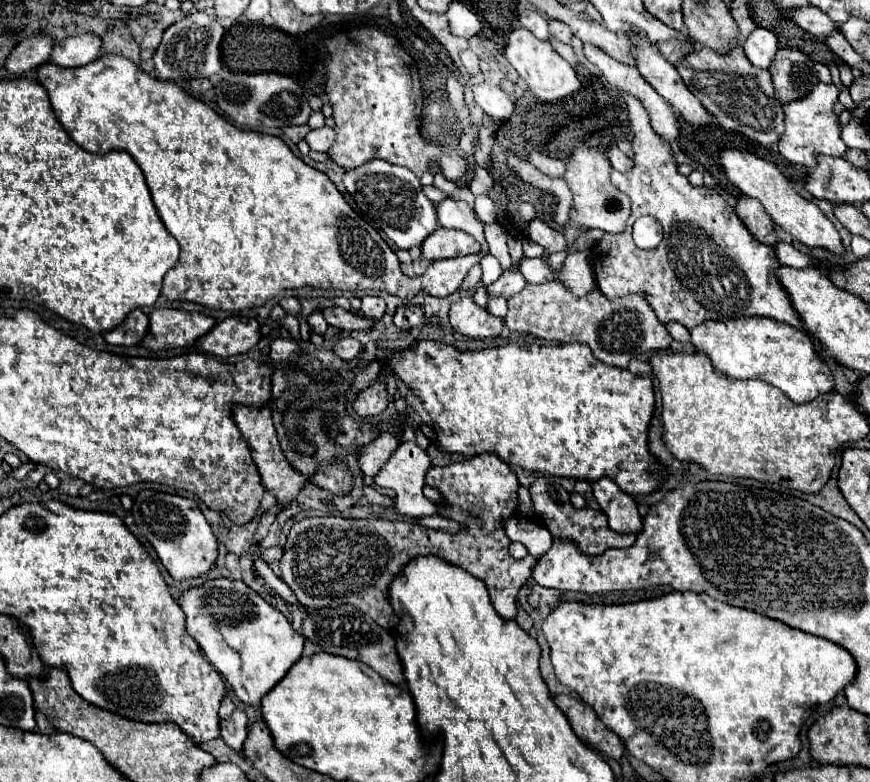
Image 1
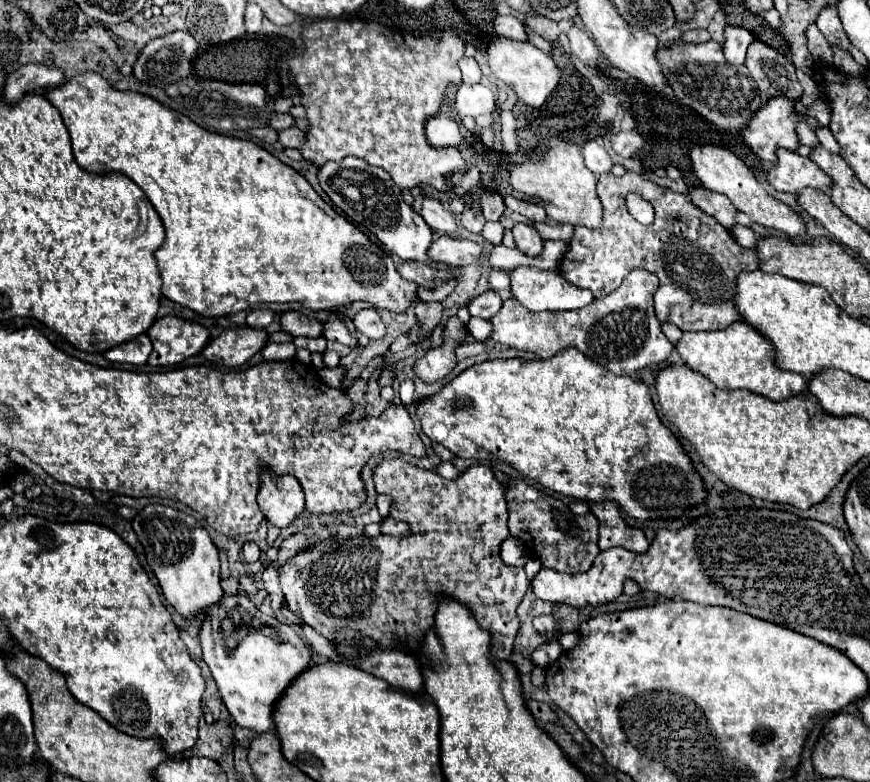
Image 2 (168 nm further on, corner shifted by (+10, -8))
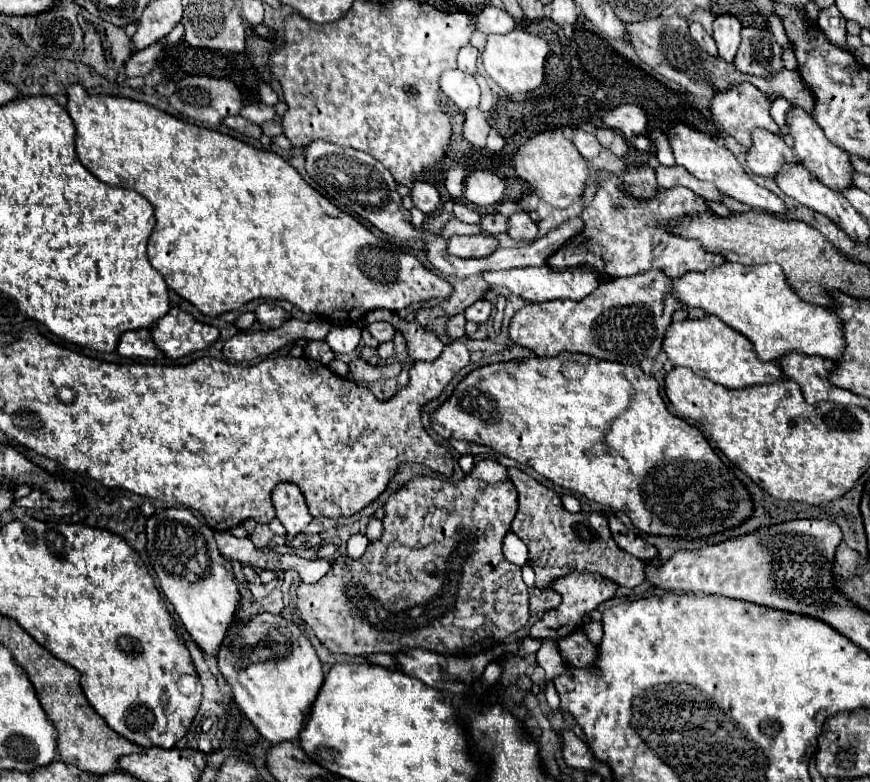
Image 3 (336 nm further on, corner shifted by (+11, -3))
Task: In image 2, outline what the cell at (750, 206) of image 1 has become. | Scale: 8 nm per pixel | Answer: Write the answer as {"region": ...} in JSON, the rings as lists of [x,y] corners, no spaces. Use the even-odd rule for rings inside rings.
{"region":[[[693,187],[693,189],[687,191],[687,195],[691,197],[691,201],[701,211],[705,211],[711,217],[715,217],[725,229],[731,229],[735,225],[735,213],[737,213],[737,209],[733,207],[733,203],[725,195],[713,193],[713,191],[703,189],[703,187]]]}

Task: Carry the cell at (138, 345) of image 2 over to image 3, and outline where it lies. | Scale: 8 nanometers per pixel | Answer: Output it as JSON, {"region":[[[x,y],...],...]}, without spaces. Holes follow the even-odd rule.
{"region":[[[134,330],[134,332],[126,332],[120,342],[116,352],[124,358],[146,358],[146,360],[156,360],[162,358],[160,350],[156,350],[156,346],[152,348],[152,338],[150,338],[150,330]]]}

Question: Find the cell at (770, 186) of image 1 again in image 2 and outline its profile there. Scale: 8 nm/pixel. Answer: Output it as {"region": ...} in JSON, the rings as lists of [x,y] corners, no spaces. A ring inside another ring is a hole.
{"region":[[[695,145],[689,149],[689,159],[691,159],[693,171],[695,171],[697,179],[703,183],[703,187],[727,195],[739,211],[743,211],[751,217],[751,221],[755,221],[763,227],[771,227],[781,233],[787,233],[789,237],[799,237],[805,233],[805,225],[803,225],[801,217],[785,203],[767,195],[763,185],[755,179],[753,171],[739,157],[735,157],[729,149],[723,149],[717,145]]]}

